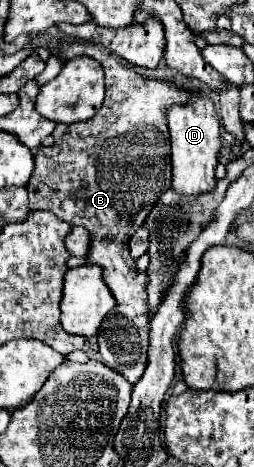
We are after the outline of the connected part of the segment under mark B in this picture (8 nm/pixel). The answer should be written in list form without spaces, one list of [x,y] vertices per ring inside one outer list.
[[[62,41],[68,59],[88,55],[96,59],[106,73],[106,97],[102,109],[88,121],[68,125],[68,131],[52,147],[40,147],[34,153],[34,171],[30,177],[30,211],[52,211],[70,225],[82,225],[90,233],[90,251],[86,263],[102,267],[102,279],[116,299],[114,311],[106,315],[98,331],[102,363],[136,383],[146,369],[148,351],[148,305],[146,273],[138,273],[128,251],[128,239],[144,223],[158,195],[172,185],[170,173],[170,135],[164,111],[174,103],[186,103],[186,91],[166,81],[146,79],[132,67],[118,61],[118,55],[80,41]]]

